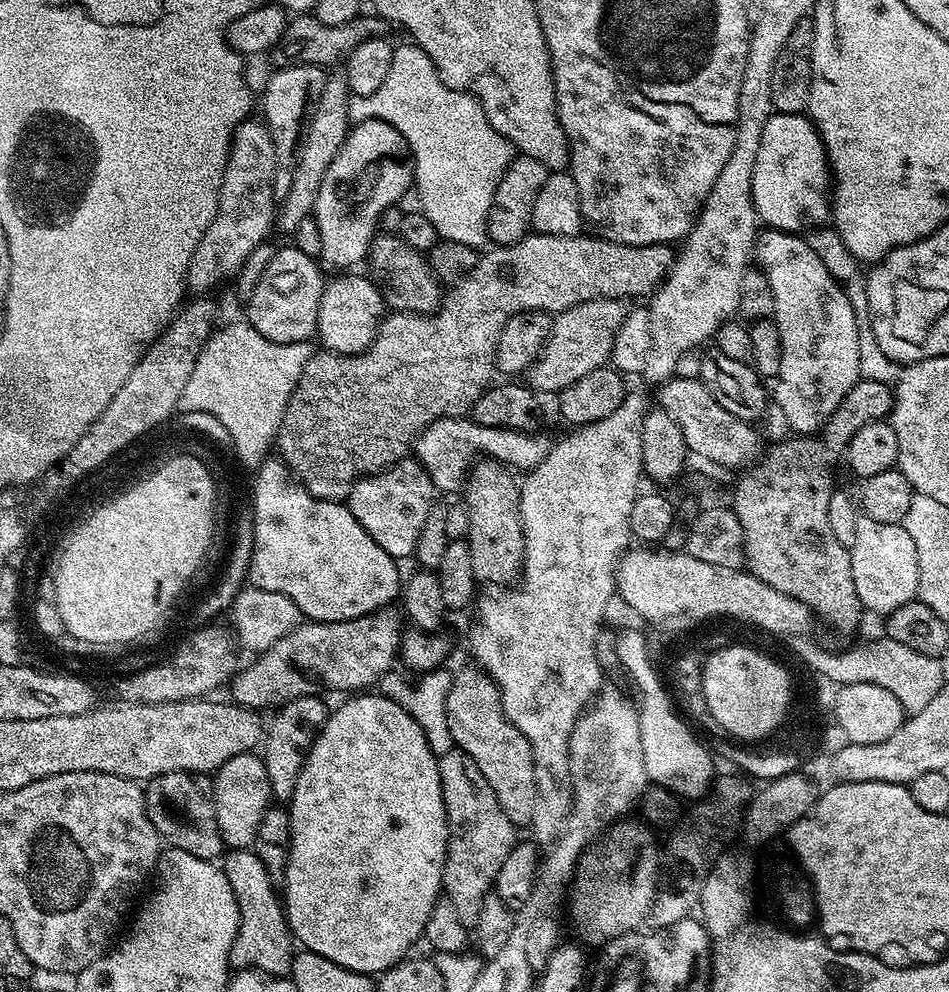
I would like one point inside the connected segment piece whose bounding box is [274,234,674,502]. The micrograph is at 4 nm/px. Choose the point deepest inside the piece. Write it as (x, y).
(349, 416)

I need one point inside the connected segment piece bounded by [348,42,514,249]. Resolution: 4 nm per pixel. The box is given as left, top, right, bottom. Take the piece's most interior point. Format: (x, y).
(458, 159)

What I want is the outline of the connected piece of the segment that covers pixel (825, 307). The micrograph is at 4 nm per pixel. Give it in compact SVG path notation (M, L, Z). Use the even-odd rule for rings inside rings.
M764 230L754 243L754 260L764 271L774 296L772 316L782 340L780 374L775 381L774 404L780 407L786 423L796 434L816 434L823 428L825 420L840 404L844 395L861 379L858 366L858 322L854 318L854 306L850 306L848 293L836 285L824 260L804 241L803 235L794 232Z

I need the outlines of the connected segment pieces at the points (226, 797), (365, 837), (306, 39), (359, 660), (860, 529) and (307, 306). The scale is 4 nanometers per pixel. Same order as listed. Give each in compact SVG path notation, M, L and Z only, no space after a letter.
M255 751L243 752L217 768L212 780L212 797L216 803L218 830L229 849L251 849L258 834L259 823L270 807L270 778L263 759Z
M356 694L345 702L341 708L333 707L324 725L320 728L320 733L316 735L316 741L312 743L311 750L308 751L306 762L302 766L302 774L298 774L298 786L294 786L294 794L290 801L291 815L291 836L289 838L288 865L284 867L284 879L282 881L282 903L284 905L284 914L288 918L288 930L298 941L301 949L313 952L314 954L322 954L322 958L330 958L330 962L338 962L338 966L346 966L346 970L354 970L355 972L366 972L369 974L383 974L389 968L393 968L395 964L400 963L409 955L408 952L412 948L412 943L418 941L424 935L424 927L426 926L426 918L430 918L430 910L436 905L436 901L441 899L442 885L444 884L444 859L448 853L448 819L446 818L446 810L444 809L444 799L442 798L442 784L440 775L438 774L438 757L433 752L432 747L426 742L426 734L418 722L414 722L414 718L410 718L410 714L402 706L398 706L398 702L391 700L389 696L383 694L375 694L376 696L364 696L368 694Z
M300 14L289 19L284 25L282 38L272 47L270 59L276 68L289 68L290 66L318 66L325 70L332 70L335 66L343 65L344 60L354 50L354 46L362 46L370 38L389 35L390 25L383 17L375 14L361 14L354 17L346 26L325 26L318 22L314 14Z
M395 607L380 608L377 612L349 620L308 620L301 622L286 638L278 638L270 650L259 653L253 664L248 664L239 669L230 681L232 688L231 703L241 704L243 708L261 710L269 708L275 710L287 700L293 700L299 696L320 696L324 692L348 692L344 694L356 694L367 684L375 685L380 677L387 676L393 671L392 663L398 660L400 648L400 620L402 616Z
M857 515L854 526L854 542L850 546L852 558L852 577L854 590L858 590L858 598L865 609L872 612L887 614L898 610L906 602L917 599L918 596L918 554L914 550L914 538L906 534L903 524L890 522L874 522L874 518Z
M295 246L281 247L274 258L270 258L270 266L266 266L262 278L258 278L258 286L254 286L254 294L248 299L247 323L258 330L258 334L270 338L270 342L311 341L316 332L318 306L326 283L323 274L321 265L309 253Z

